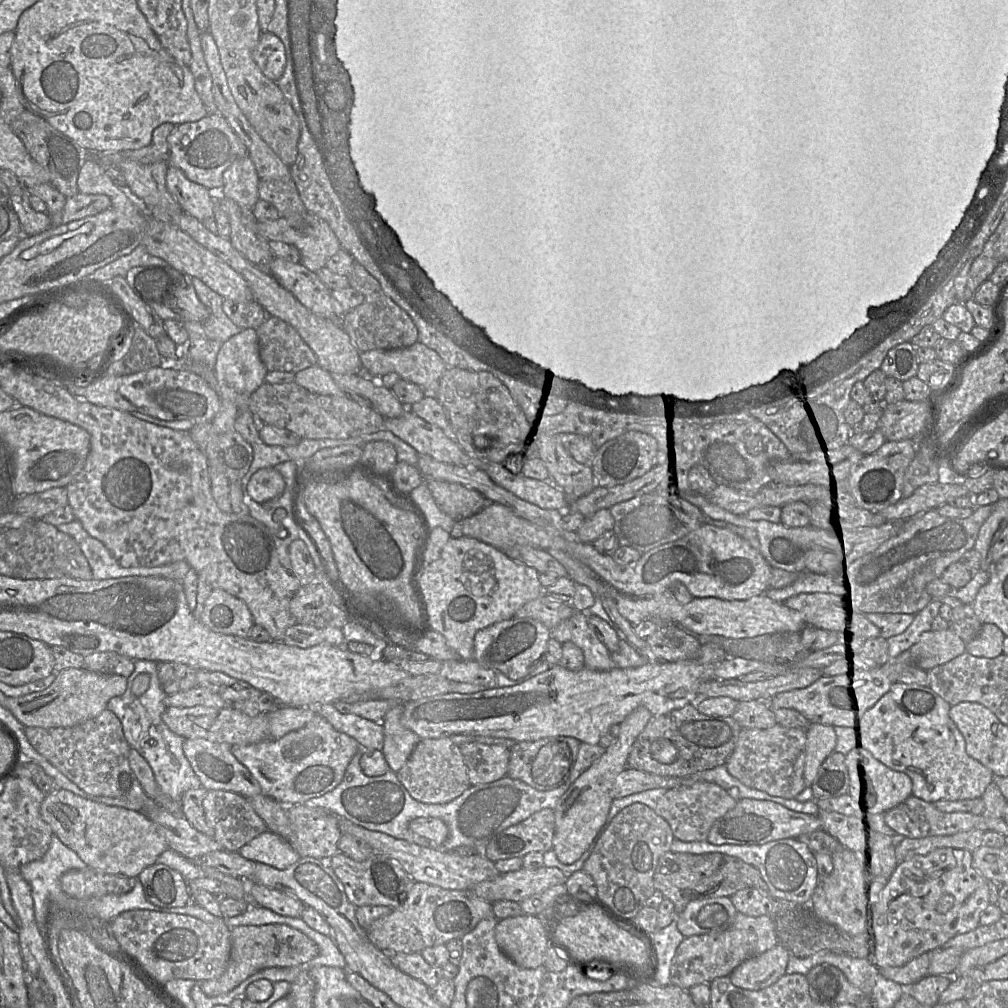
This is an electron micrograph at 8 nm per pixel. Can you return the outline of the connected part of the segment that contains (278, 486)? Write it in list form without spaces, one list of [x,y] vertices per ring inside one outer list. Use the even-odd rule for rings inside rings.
[[[274,467],[257,470],[244,488],[245,493],[258,503],[277,497],[284,490],[284,478]]]

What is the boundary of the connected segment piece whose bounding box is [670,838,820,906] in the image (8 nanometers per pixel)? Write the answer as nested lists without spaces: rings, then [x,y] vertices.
[[[675,838],[670,852],[690,854],[722,853],[739,858],[758,869],[771,897],[801,906],[809,905],[820,879],[814,852],[797,838],[775,840],[762,845],[714,845],[707,841],[684,842]]]

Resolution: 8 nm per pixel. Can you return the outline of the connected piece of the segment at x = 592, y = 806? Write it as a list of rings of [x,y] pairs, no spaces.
[[[644,706],[638,707],[636,710],[634,710],[622,723],[621,723],[621,729],[620,729],[620,734],[616,740],[616,742],[611,745],[610,747],[607,748],[606,752],[604,755],[586,771],[584,772],[581,776],[579,776],[567,789],[567,791],[564,793],[564,795],[559,799],[555,809],[555,833],[553,837],[553,845],[552,845],[552,850],[555,852],[557,858],[559,859],[560,862],[564,864],[572,864],[576,862],[583,854],[584,852],[590,847],[591,843],[593,842],[594,838],[596,837],[597,833],[599,832],[600,828],[605,824],[605,821],[608,817],[608,814],[610,812],[610,807],[611,803],[613,802],[613,785],[615,783],[616,778],[626,769],[631,769],[627,767],[628,763],[628,758],[631,753],[631,750],[641,735],[641,733],[645,730],[647,725],[649,724],[650,720],[653,718],[653,715],[651,712]]]

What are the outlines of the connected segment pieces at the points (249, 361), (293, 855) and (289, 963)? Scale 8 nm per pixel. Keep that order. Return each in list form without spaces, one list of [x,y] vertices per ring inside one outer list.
[[[242,329],[221,344],[214,371],[219,381],[243,394],[251,394],[265,382],[266,367],[260,359],[257,330]]]
[[[265,831],[241,847],[238,853],[247,860],[284,870],[296,863],[300,856],[282,837]]]
[[[266,924],[260,926],[243,925],[230,929],[231,952],[224,973],[214,979],[202,981],[201,988],[208,997],[226,994],[240,985],[257,971],[271,967],[302,967],[318,954],[314,941],[304,933],[286,924]]]

